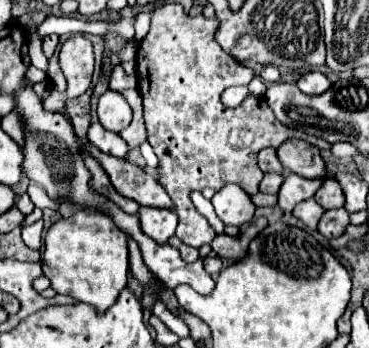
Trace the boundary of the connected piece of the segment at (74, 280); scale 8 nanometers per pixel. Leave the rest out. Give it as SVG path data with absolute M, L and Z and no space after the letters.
M79 210L69 218L55 222L45 236L43 274L51 280L57 294L69 294L77 302L91 304L97 312L105 312L115 304L119 292L127 286L129 254L127 236L101 212Z

